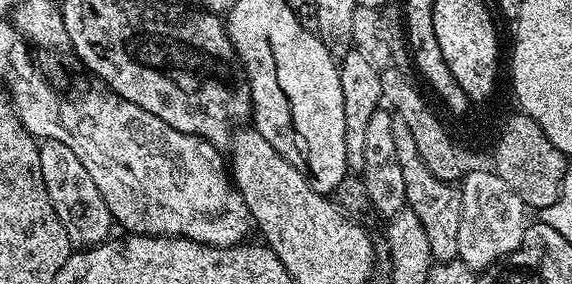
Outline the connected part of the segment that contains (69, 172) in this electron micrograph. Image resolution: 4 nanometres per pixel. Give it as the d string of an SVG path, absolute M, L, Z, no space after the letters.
M46 139L39 143L38 153L45 190L57 217L64 224L71 245L76 248L87 248L105 243L111 235L110 228L114 226L111 212L94 184L92 176L81 165L72 148L59 140Z

